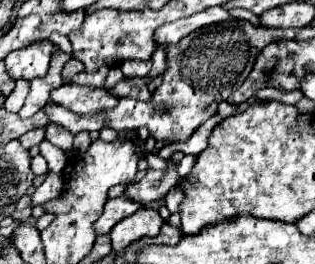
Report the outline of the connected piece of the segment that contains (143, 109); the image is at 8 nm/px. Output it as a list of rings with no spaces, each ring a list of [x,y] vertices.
[[[225,20],[221,24],[211,24],[191,32],[181,42],[165,48],[169,64],[161,76],[163,78],[161,86],[153,92],[153,98],[149,102],[119,98],[119,104],[113,110],[85,114],[85,116],[69,112],[67,108],[61,108],[55,102],[47,102],[43,110],[49,122],[59,124],[71,130],[73,134],[81,130],[93,132],[103,128],[113,128],[121,132],[121,130],[137,130],[145,126],[149,128],[155,140],[185,142],[207,118],[211,118],[217,112],[219,102],[225,102],[239,88],[239,84],[245,82],[245,78],[253,70],[259,52],[267,44],[285,38],[293,40],[297,38],[297,32],[299,28],[289,28],[289,30],[261,28],[243,20]]]

